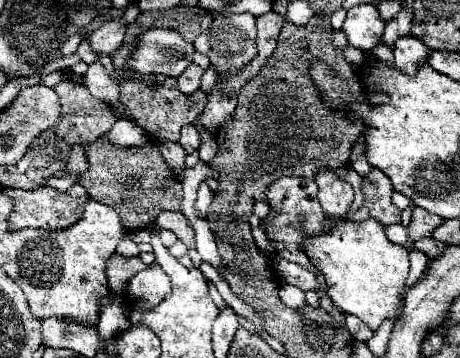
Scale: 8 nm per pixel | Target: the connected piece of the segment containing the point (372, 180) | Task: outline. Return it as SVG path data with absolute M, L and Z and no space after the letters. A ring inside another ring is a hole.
M373 168L363 178L363 194L365 194L365 204L357 210L353 218L355 222L373 218L383 226L401 224L401 210L391 202L391 194L393 194L391 180L381 170Z

